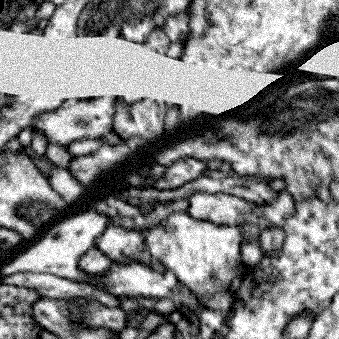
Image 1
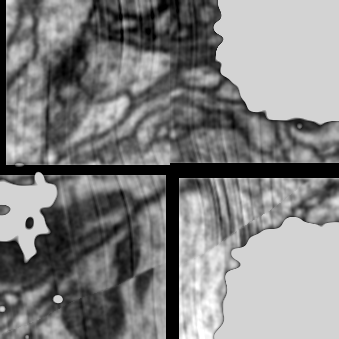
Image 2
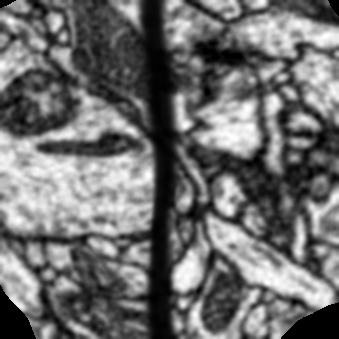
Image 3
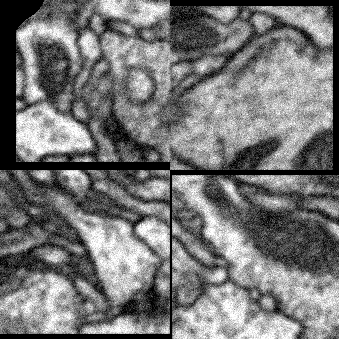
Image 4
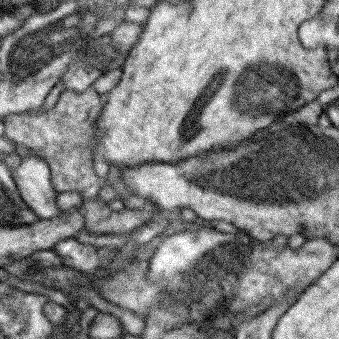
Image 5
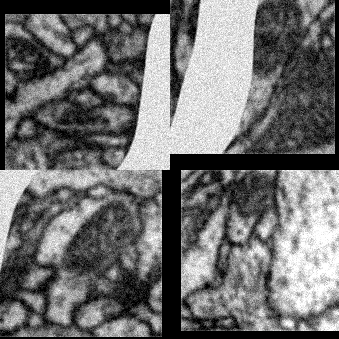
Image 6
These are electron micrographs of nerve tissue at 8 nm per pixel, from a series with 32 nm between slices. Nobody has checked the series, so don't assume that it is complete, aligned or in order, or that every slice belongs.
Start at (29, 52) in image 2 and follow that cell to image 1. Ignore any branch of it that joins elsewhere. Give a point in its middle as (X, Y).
(299, 328)

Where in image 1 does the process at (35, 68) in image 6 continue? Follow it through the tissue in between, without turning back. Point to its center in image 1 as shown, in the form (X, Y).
(25, 205)

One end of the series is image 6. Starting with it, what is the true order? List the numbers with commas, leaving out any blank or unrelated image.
6, 5, 3, 2, 4, 1

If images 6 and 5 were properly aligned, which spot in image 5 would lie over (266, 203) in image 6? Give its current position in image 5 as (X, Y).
(112, 66)

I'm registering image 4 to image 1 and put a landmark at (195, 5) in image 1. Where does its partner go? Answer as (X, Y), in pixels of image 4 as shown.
(247, 49)

